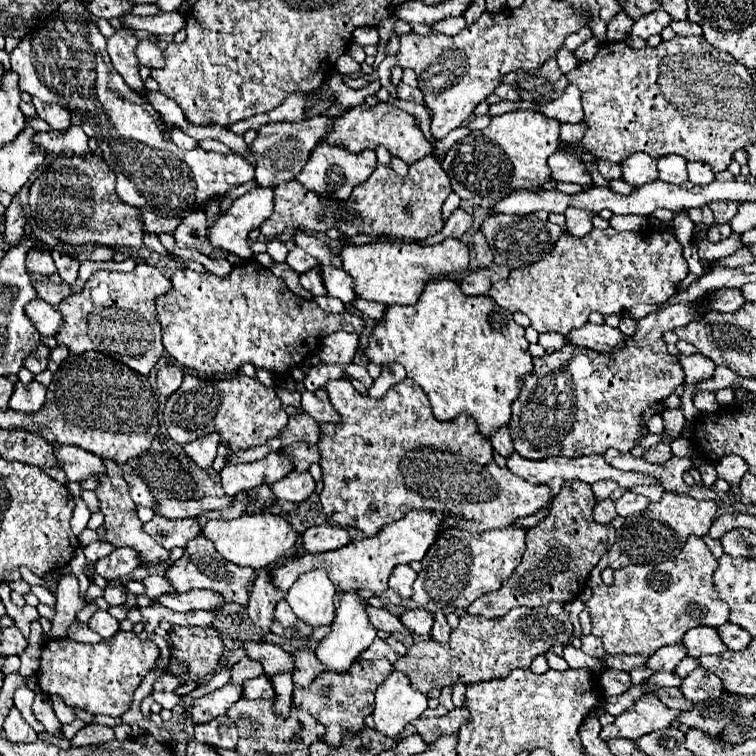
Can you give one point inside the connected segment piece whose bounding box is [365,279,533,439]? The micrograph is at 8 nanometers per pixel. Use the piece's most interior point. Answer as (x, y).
(467, 353)

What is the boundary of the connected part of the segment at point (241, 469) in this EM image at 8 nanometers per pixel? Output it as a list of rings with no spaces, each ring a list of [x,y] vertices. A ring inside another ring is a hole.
[[[281,451],[269,453],[267,457],[255,463],[229,465],[221,471],[221,485],[227,495],[237,495],[247,491],[249,487],[259,487],[263,483],[277,483],[283,479],[293,467],[293,459],[283,455]]]

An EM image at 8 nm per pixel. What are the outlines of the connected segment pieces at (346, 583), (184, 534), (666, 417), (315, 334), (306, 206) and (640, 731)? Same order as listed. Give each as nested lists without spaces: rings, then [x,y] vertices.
[[[413,511],[411,515],[405,515],[403,519],[399,519],[399,523],[391,523],[389,527],[383,527],[383,531],[379,531],[379,535],[375,537],[353,541],[345,545],[343,549],[335,549],[329,553],[317,553],[317,555],[303,553],[303,555],[293,557],[291,561],[271,569],[271,583],[273,587],[287,591],[297,581],[299,575],[313,571],[313,569],[325,569],[329,579],[335,583],[337,591],[367,589],[375,595],[381,595],[387,589],[387,579],[391,571],[397,565],[421,561],[429,545],[435,541],[435,535],[439,535],[439,531],[441,531],[439,515],[431,511]]]
[[[155,515],[149,523],[143,525],[143,531],[169,551],[173,547],[187,547],[187,541],[197,537],[201,529],[195,519],[165,519]]]
[[[665,409],[663,411],[663,421],[665,421],[665,439],[663,439],[663,443],[669,445],[683,431],[683,425],[685,425],[683,411],[681,409]]]
[[[251,257],[251,259],[245,259],[245,263],[241,263],[241,265],[233,265],[231,273],[227,273],[225,277],[219,277],[219,275],[211,273],[211,271],[197,273],[197,271],[193,271],[193,269],[181,265],[181,267],[177,267],[177,271],[173,273],[171,283],[173,283],[171,291],[165,293],[165,295],[161,295],[161,297],[157,299],[157,317],[159,317],[161,327],[163,327],[163,345],[165,345],[167,353],[169,353],[179,365],[183,365],[187,371],[201,373],[201,375],[233,375],[241,365],[251,363],[255,369],[267,369],[267,371],[273,375],[273,379],[285,381],[285,379],[291,377],[291,371],[293,371],[295,367],[301,367],[301,365],[305,363],[307,357],[311,357],[313,353],[317,353],[321,339],[327,337],[329,333],[333,333],[333,331],[361,333],[361,331],[365,329],[365,321],[363,321],[359,315],[355,315],[355,313],[349,313],[349,311],[343,311],[343,313],[337,313],[337,315],[325,313],[315,301],[307,301],[307,299],[297,297],[293,291],[289,291],[289,287],[285,285],[285,281],[283,281],[281,277],[275,277],[267,267],[263,267],[263,265],[261,265],[257,259],[253,259],[253,257]]]
[[[431,155],[411,163],[405,177],[397,175],[389,165],[377,163],[373,175],[365,183],[355,185],[351,197],[345,201],[323,197],[291,179],[275,187],[275,209],[273,215],[267,219],[267,223],[263,223],[261,233],[267,239],[281,237],[289,239],[287,233],[295,231],[325,233],[335,227],[343,233],[345,239],[351,239],[355,235],[375,235],[379,239],[393,241],[425,239],[443,229],[441,205],[449,197],[449,193],[451,193],[449,179],[441,169],[441,163]]]
[[[653,673],[645,681],[645,695],[639,697],[627,711],[615,717],[611,725],[601,729],[601,739],[605,737],[627,737],[627,739],[637,739],[645,733],[659,731],[669,727],[681,711],[671,711],[667,705],[661,703],[657,697],[657,689],[665,685],[673,685],[677,681],[675,673]]]

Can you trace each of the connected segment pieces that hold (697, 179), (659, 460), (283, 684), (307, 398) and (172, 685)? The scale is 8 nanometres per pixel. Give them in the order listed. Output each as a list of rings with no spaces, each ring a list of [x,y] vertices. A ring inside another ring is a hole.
[[[687,163],[687,173],[689,173],[689,181],[695,185],[707,185],[713,181],[711,167],[705,163]]]
[[[657,443],[657,445],[653,445],[653,447],[649,447],[647,451],[645,451],[645,459],[649,461],[649,463],[657,463],[657,465],[663,465],[667,459],[671,459],[671,449],[667,447],[667,445],[663,445],[663,443]]]
[[[287,673],[273,675],[271,681],[275,687],[275,711],[279,711],[279,715],[287,715],[289,705],[291,705],[291,693],[295,689],[291,675],[287,675]]]
[[[305,391],[303,393],[303,401],[301,401],[301,407],[305,413],[309,413],[311,417],[315,417],[317,421],[325,421],[325,423],[337,423],[341,417],[339,413],[335,413],[335,409],[331,407],[329,401],[321,401],[317,399],[313,393]]]
[[[163,675],[163,677],[159,677],[159,679],[155,681],[155,685],[153,685],[155,691],[175,691],[177,687],[179,687],[179,681],[173,679],[171,675]]]

